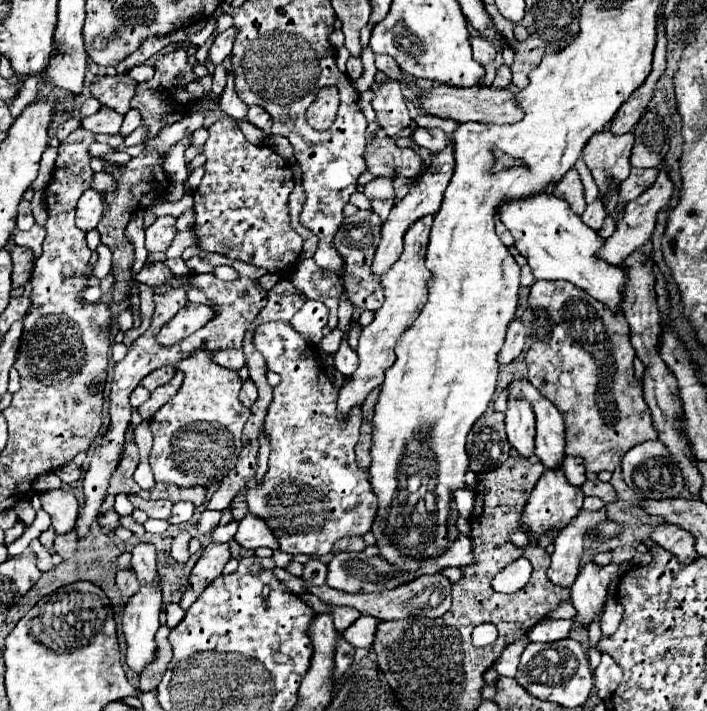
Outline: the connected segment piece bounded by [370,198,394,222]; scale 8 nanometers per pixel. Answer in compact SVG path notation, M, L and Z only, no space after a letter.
M390 198L390 200L370 200L370 204L372 204L372 210L382 218L382 222L386 222L386 218L388 218L388 214L390 214L390 210L392 210L392 206L394 206L394 200Z

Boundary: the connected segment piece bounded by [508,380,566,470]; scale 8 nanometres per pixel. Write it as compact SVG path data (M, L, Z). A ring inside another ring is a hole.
M518 380L508 386L510 398L512 396L522 396L526 398L536 414L536 456L542 460L542 464L550 470L560 468L564 460L564 422L562 414L556 410L556 406L542 398L530 382Z

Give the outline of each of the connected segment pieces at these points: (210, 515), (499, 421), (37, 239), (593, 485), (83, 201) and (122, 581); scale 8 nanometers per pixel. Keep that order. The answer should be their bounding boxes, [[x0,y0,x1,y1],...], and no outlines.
[[196,510,224,534],[468,412,510,474],[16,224,46,258],[582,480,616,504],[76,190,106,232],[116,570,140,604]]

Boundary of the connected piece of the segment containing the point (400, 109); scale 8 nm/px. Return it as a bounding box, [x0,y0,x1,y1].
[370,80,412,138]

